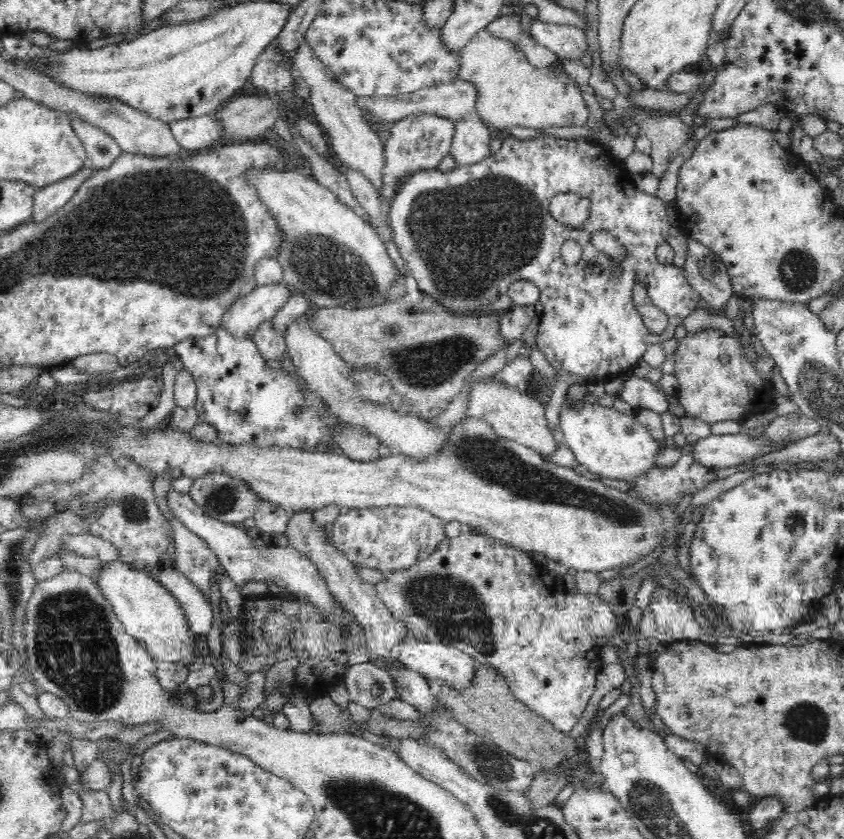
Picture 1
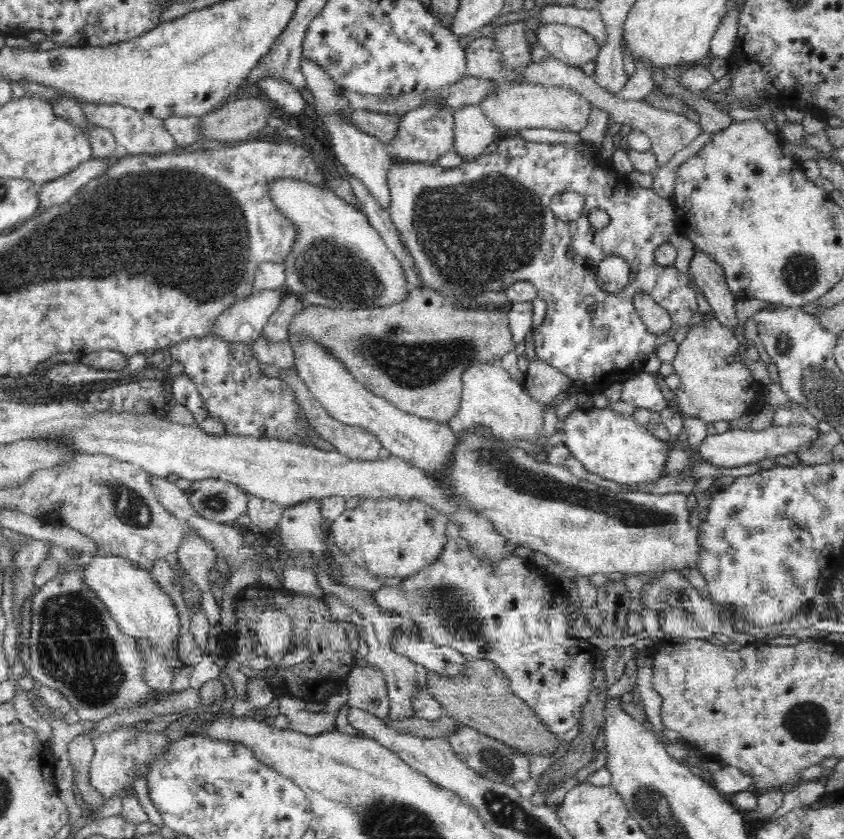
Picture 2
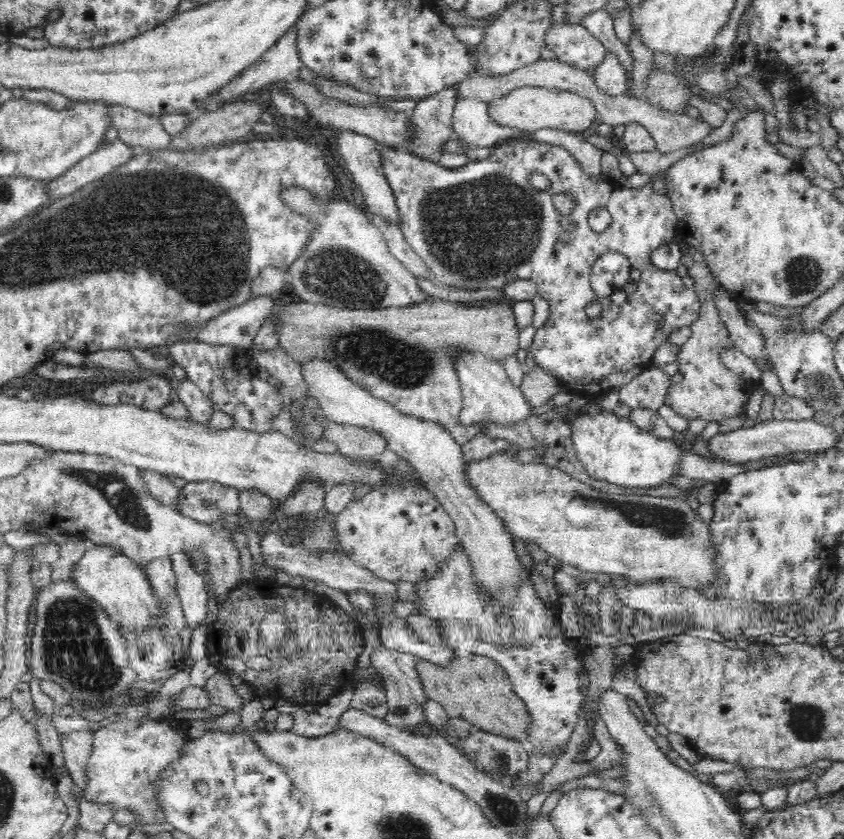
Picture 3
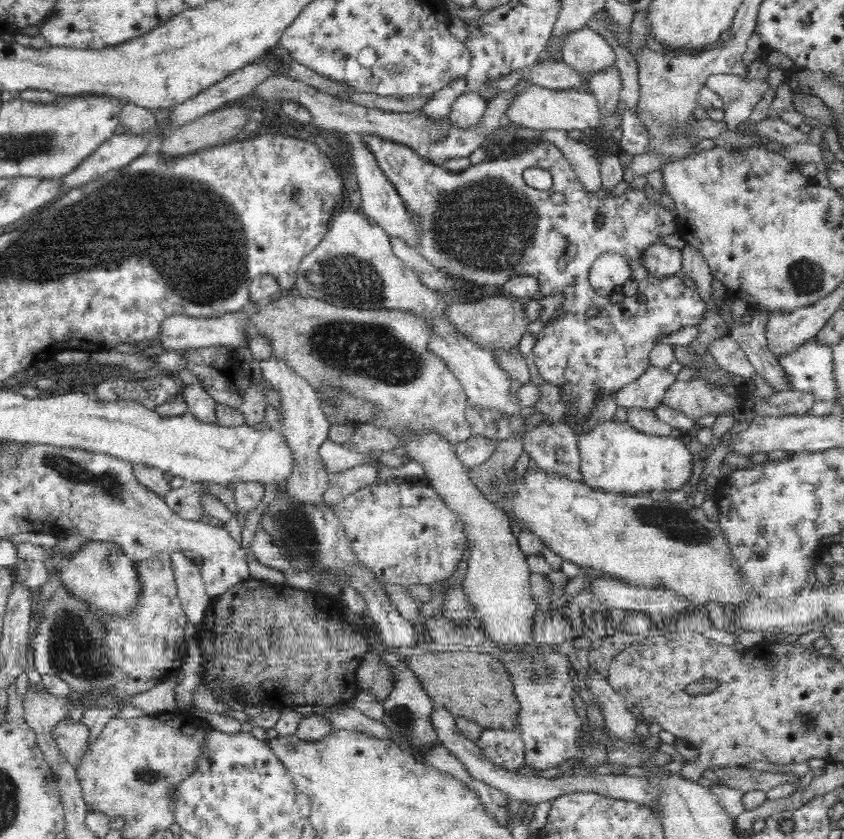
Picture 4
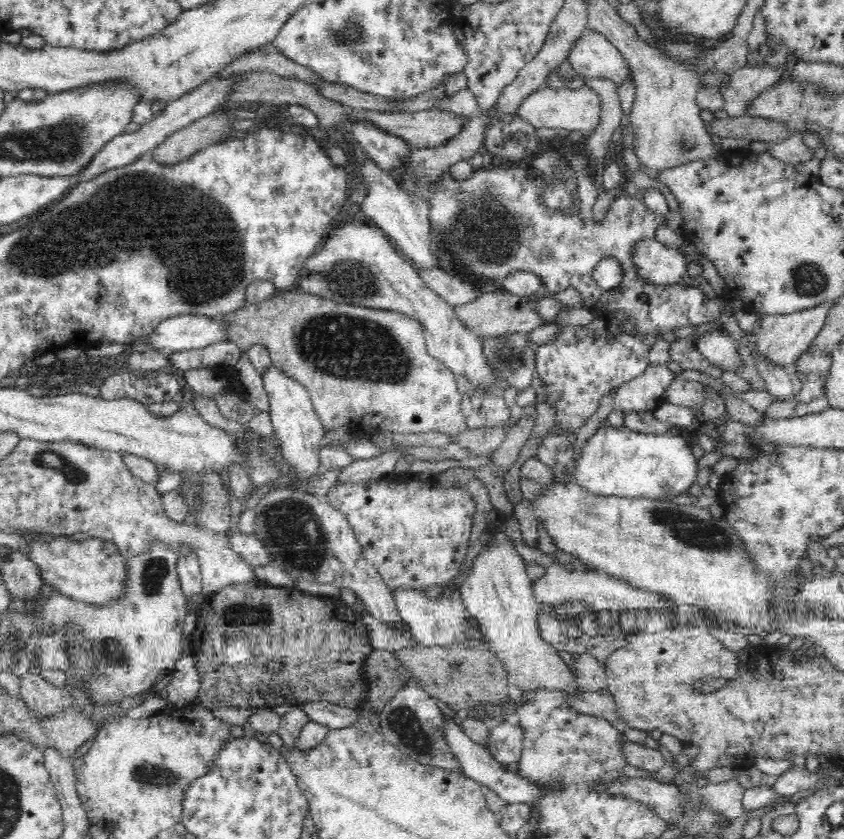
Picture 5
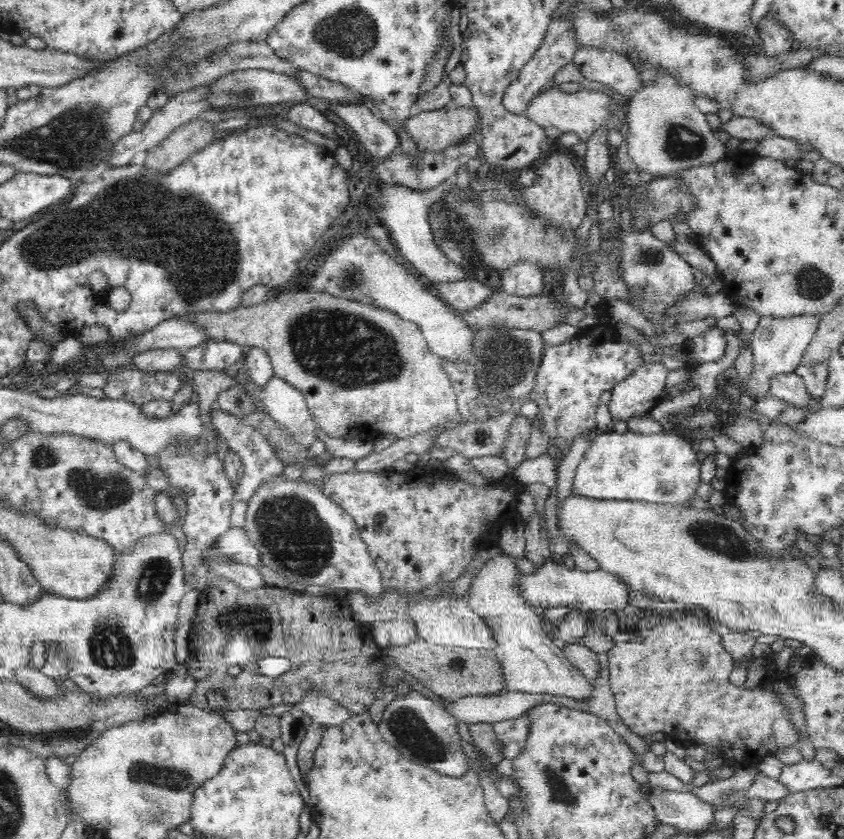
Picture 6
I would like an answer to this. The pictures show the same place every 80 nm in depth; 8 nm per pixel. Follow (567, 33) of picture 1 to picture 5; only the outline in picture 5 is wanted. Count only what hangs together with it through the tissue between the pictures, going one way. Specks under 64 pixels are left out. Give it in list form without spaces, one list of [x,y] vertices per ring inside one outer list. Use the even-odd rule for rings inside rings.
[[[583,33],[568,58],[576,74],[586,79],[610,80],[616,87],[633,84],[633,73],[616,45],[602,33]]]

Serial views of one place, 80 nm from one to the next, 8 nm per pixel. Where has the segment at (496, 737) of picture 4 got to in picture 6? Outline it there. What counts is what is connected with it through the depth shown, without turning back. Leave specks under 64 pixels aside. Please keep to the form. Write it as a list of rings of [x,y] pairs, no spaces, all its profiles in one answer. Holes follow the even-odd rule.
[[[526,713],[515,719],[500,721],[494,724],[493,727],[500,743],[502,743],[504,758],[512,760],[526,746],[528,734],[530,734],[532,728],[532,718]]]

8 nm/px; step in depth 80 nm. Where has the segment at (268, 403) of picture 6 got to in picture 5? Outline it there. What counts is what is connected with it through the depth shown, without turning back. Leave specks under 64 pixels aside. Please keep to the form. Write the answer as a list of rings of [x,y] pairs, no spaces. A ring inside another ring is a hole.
[[[270,366],[263,376],[263,388],[267,391],[270,402],[269,415],[274,435],[280,441],[282,456],[292,467],[298,480],[296,485],[304,486],[309,480],[319,475],[322,467],[319,462],[320,444],[325,432],[320,419],[313,410],[308,391],[301,384],[282,374],[275,366]]]

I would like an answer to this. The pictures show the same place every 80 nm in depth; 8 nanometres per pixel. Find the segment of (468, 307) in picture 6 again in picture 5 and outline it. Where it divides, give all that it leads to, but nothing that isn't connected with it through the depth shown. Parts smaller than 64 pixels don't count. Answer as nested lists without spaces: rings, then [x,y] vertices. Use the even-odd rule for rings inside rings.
[[[440,268],[418,269],[418,272],[422,280],[453,307],[474,302],[482,296],[482,290],[478,286],[474,286],[472,282],[462,281],[454,274],[442,272]]]

